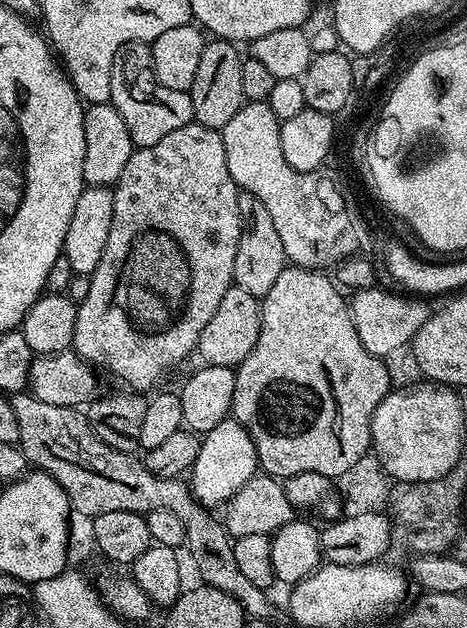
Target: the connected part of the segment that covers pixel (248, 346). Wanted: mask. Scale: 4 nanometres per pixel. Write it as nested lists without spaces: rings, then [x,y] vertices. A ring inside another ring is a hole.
[[[285,265],[278,280],[274,280],[274,288],[270,288],[270,292],[264,295],[262,301],[250,292],[246,292],[246,288],[238,288],[233,284],[226,292],[226,296],[222,296],[214,316],[210,316],[206,328],[202,328],[202,336],[198,336],[196,341],[195,353],[200,354],[201,363],[235,368],[236,383],[231,417],[241,422],[246,432],[250,432],[254,440],[259,469],[281,480],[298,476],[298,472],[318,472],[327,478],[339,480],[343,473],[357,464],[360,457],[369,453],[372,441],[372,417],[378,404],[390,393],[389,367],[385,359],[375,358],[370,352],[366,352],[366,348],[362,348],[362,340],[358,340],[358,328],[354,328],[349,299],[342,293],[341,287],[329,275],[328,279],[326,275],[327,273],[319,270],[307,270],[304,266]]]

